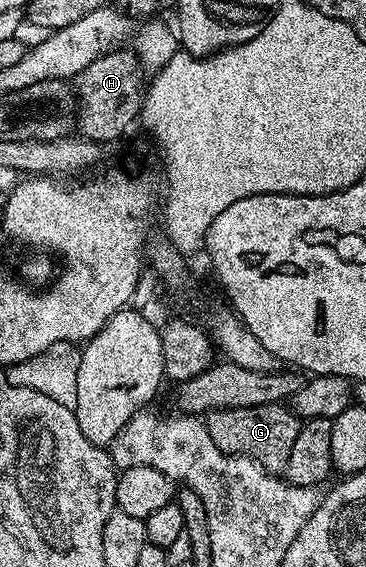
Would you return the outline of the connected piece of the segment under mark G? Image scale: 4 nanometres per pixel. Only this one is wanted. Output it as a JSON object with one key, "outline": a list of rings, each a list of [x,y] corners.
{"outline":[[[284,403],[264,404],[258,408],[219,408],[204,417],[211,442],[228,456],[246,456],[259,467],[274,474],[284,473],[291,458],[302,421]]]}

